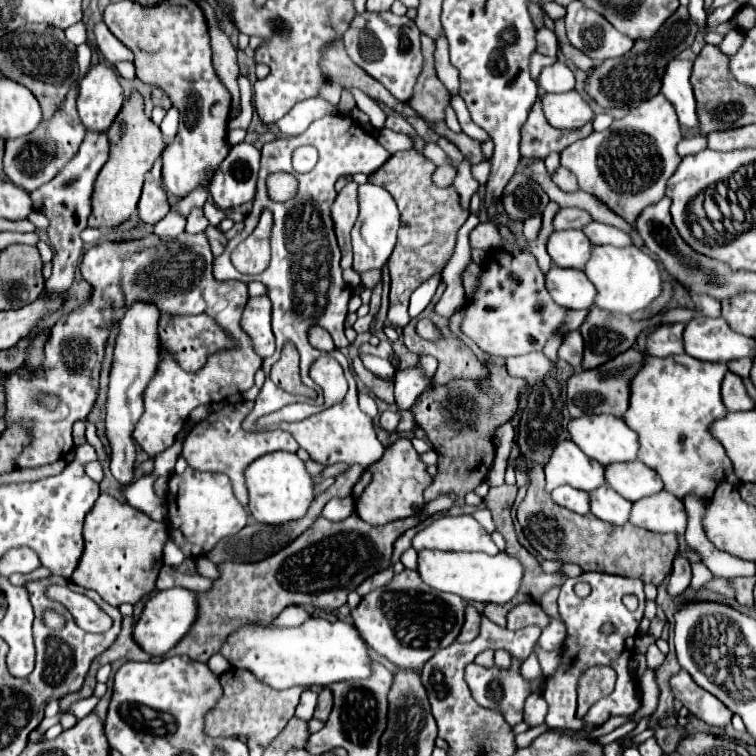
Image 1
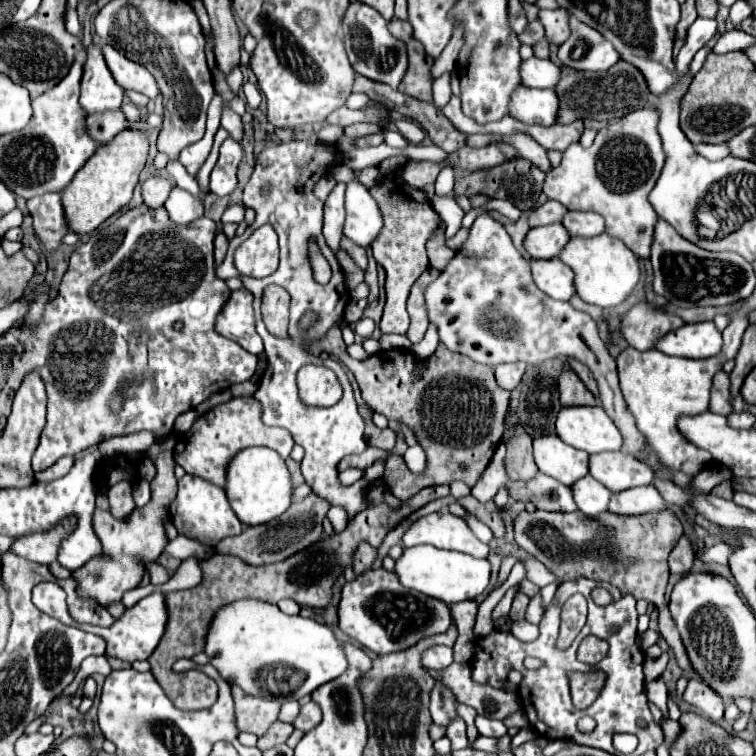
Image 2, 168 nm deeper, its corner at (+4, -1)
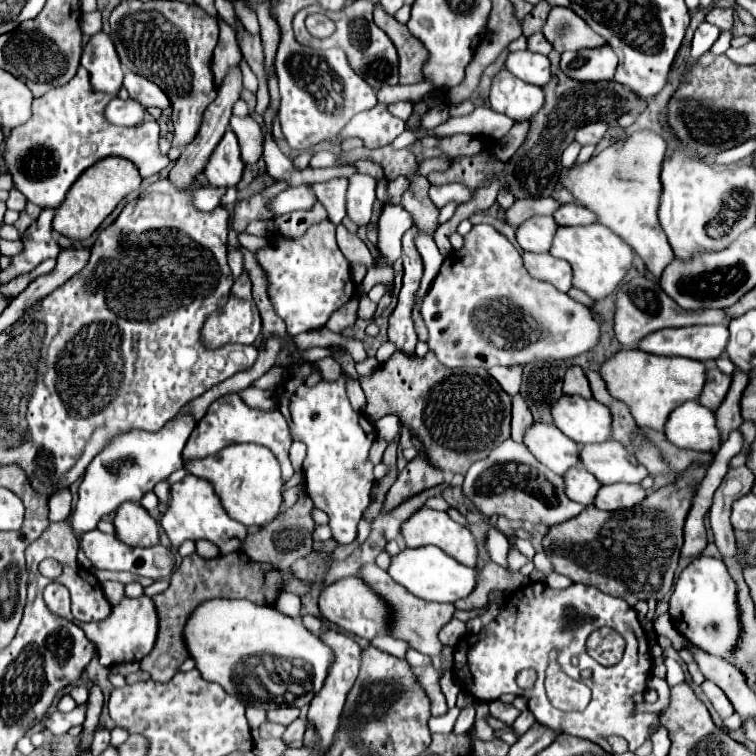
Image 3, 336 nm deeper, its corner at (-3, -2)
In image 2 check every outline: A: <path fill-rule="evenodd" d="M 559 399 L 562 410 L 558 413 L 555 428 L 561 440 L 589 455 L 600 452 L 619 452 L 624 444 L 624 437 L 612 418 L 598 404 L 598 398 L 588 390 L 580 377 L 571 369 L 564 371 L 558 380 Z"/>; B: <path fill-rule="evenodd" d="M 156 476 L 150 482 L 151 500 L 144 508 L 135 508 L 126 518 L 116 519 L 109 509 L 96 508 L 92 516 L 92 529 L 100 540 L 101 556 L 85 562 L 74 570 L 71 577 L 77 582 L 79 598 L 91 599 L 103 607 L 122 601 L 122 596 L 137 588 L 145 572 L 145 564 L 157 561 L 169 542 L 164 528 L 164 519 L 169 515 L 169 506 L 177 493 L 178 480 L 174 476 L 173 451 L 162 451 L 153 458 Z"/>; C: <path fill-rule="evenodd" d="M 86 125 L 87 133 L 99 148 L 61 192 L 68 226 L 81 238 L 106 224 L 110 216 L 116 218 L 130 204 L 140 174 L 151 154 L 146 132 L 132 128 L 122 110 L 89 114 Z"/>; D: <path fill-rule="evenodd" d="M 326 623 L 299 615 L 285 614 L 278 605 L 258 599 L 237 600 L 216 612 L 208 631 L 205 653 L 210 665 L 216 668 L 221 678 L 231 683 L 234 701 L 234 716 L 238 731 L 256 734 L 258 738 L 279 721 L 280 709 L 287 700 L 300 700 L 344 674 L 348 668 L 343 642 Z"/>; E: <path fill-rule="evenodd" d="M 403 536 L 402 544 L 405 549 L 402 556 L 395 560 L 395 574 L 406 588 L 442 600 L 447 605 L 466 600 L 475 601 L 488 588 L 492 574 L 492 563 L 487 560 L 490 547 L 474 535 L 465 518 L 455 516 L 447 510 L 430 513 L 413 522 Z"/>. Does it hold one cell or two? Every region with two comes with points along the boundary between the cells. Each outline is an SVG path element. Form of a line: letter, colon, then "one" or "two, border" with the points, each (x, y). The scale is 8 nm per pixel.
A: two, border (598, 404), (580, 405), (563, 407)
B: one
C: two, border (129, 125), (119, 131), (107, 143), (99, 146)
D: two, border (231, 684), (235, 683), (245, 693), (273, 697), (281, 703)
E: two, border (405, 547), (430, 544), (444, 549), (462, 551), (473, 557), (486, 559)

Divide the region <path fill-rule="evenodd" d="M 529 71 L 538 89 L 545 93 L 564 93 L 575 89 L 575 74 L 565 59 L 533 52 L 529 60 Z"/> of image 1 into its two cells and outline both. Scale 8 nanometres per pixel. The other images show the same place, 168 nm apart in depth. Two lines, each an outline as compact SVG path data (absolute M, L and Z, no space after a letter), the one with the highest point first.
M533 52L531 58L529 60L529 71L530 75L537 80L537 75L540 74L542 68L552 65L557 60L554 57L547 57L546 55L542 55L541 53Z
M557 59L537 75L538 89L545 93L564 93L575 89L575 77L565 59Z

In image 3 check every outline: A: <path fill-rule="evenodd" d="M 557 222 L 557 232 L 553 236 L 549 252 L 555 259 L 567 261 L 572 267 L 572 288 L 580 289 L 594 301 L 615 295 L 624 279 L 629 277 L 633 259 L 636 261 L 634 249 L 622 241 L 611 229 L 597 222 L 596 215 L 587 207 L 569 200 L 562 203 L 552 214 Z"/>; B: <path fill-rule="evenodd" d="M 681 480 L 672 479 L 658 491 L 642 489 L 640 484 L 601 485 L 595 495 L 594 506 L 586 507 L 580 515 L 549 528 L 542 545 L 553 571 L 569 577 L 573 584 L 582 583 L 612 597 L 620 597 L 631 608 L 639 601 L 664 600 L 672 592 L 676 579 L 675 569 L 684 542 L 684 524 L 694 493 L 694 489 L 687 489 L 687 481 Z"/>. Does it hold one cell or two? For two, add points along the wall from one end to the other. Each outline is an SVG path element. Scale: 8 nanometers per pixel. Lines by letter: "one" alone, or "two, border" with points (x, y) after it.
A: two, border (596, 223), (577, 225), (558, 226)
B: two, border (649, 491), (639, 502), (628, 508), (603, 510), (594, 506)

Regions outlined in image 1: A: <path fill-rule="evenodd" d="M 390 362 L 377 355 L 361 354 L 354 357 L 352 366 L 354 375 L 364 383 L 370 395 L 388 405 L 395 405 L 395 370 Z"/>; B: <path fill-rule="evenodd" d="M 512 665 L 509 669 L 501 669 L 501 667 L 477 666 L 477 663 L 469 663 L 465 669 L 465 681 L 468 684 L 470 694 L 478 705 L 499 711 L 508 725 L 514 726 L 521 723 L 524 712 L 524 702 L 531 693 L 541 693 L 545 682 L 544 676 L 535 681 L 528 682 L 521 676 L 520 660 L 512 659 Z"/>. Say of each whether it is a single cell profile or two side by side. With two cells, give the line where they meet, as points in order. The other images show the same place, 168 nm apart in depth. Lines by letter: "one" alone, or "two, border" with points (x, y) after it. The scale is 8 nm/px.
A: two, border (360, 355), (359, 359), (368, 369), (376, 375), (392, 379)
B: one

